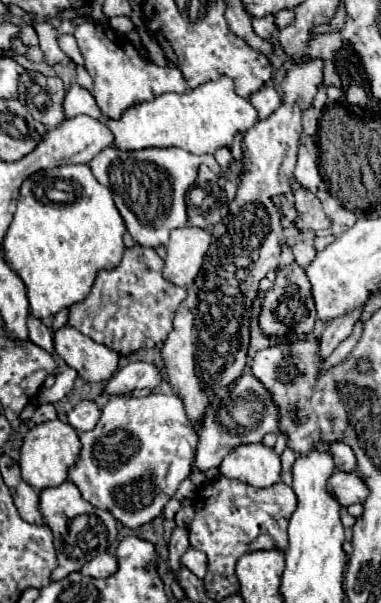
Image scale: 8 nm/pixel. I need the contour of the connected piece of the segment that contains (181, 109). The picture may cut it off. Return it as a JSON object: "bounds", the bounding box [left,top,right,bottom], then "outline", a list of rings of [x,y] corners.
{"bounds":[65,77,259,155],"outline":[[[219,77],[215,81],[207,81],[197,89],[189,89],[183,95],[179,93],[165,93],[149,103],[139,103],[123,113],[119,121],[107,119],[101,115],[93,95],[83,89],[81,85],[71,85],[69,93],[65,95],[65,117],[75,115],[91,115],[107,123],[107,127],[115,135],[115,147],[119,149],[145,149],[145,147],[181,147],[195,155],[215,153],[219,147],[231,149],[233,137],[237,133],[245,133],[253,123],[259,119],[251,101],[239,97],[235,93],[233,79]]]}

